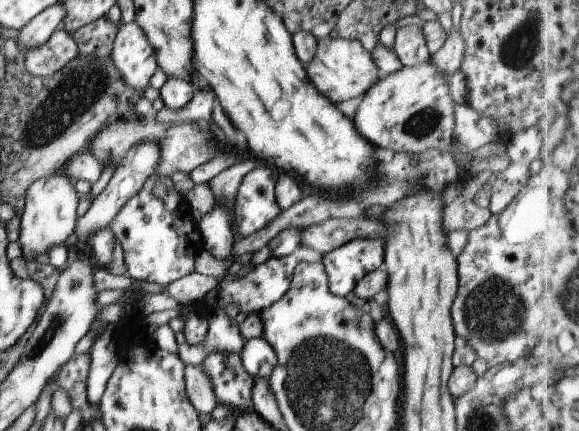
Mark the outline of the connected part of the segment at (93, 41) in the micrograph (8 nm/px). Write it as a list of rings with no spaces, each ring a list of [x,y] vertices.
[[[103,16],[72,32],[79,54],[97,56],[97,58],[110,56],[119,27],[120,24],[112,23],[107,20],[107,16]]]

